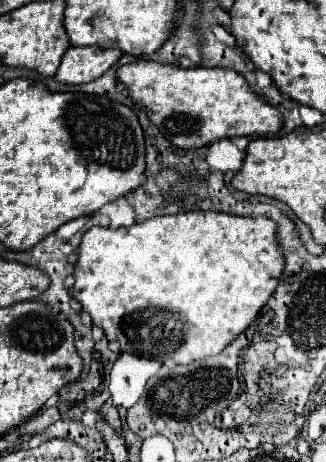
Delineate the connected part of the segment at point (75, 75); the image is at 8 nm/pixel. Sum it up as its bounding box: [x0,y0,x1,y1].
[56,45,120,85]

